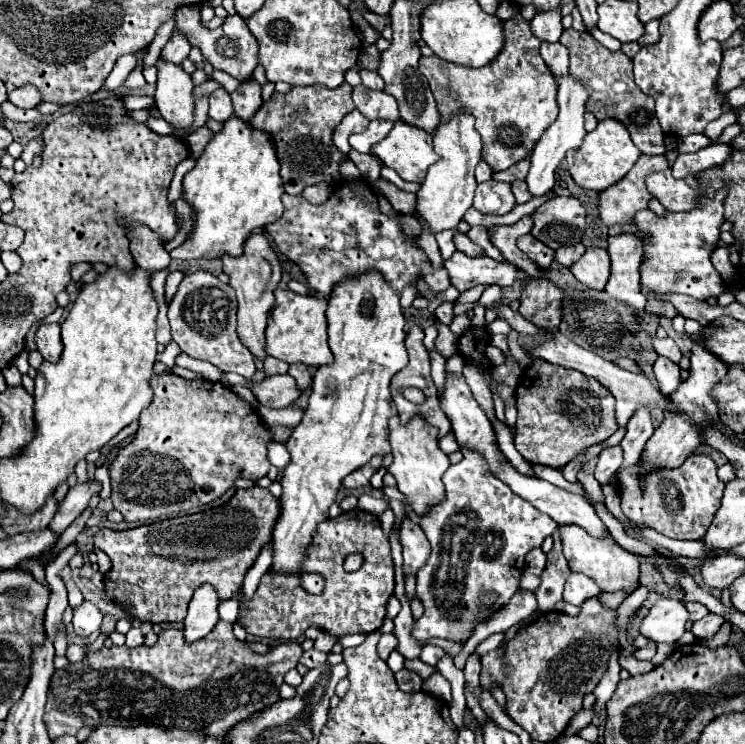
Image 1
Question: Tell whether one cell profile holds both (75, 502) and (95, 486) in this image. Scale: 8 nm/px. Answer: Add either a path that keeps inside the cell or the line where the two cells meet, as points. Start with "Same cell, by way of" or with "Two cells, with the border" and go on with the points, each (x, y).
Same cell, by way of (85, 495)

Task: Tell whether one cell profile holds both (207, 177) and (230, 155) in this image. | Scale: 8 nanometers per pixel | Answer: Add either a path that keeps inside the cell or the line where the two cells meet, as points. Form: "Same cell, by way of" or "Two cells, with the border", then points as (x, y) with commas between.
Same cell, by way of (217, 163)

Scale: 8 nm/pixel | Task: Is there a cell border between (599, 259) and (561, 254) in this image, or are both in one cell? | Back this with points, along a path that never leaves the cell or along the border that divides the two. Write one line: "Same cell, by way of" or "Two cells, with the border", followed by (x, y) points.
Two cells, with the border (570, 268), (584, 255), (588, 248)

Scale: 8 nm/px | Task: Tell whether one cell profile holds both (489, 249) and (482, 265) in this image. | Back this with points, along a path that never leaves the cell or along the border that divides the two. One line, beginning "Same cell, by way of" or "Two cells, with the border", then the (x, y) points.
Two cells, with the border (484, 254), (489, 255), (492, 259), (496, 259), (496, 261), (505, 260)

